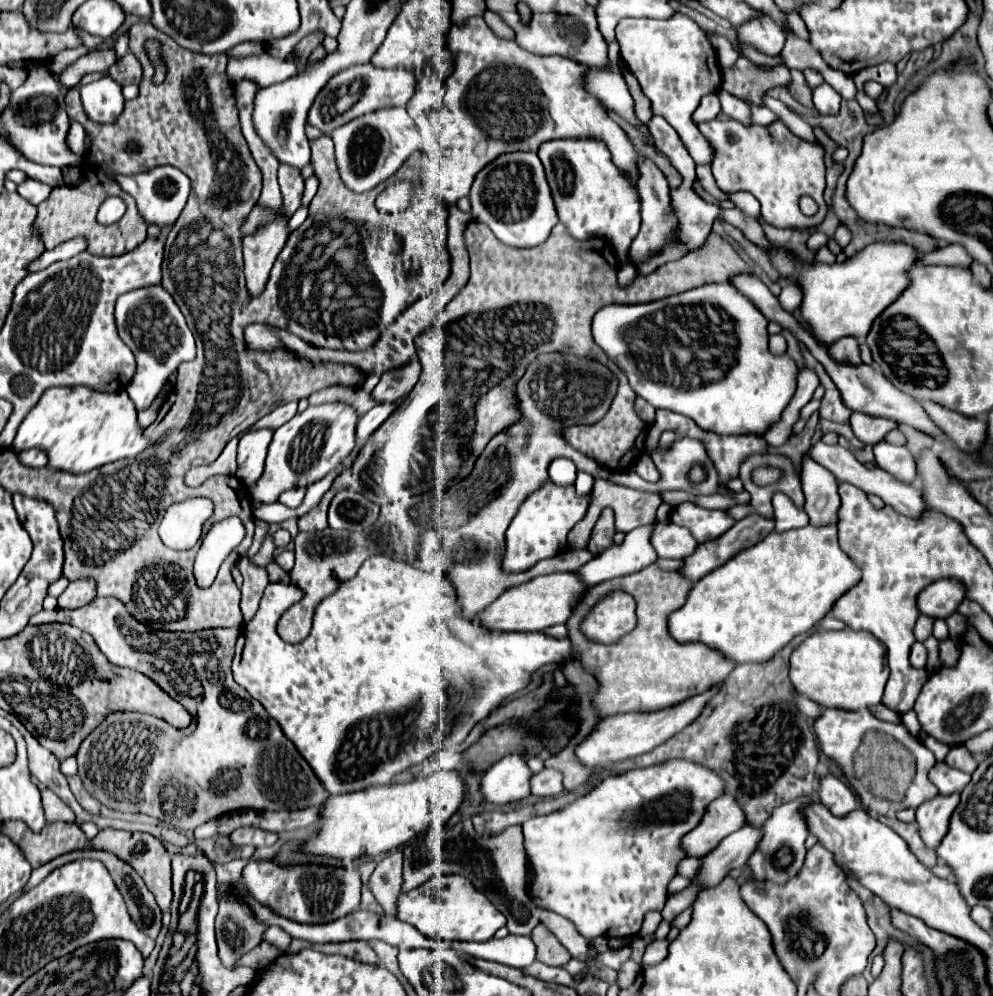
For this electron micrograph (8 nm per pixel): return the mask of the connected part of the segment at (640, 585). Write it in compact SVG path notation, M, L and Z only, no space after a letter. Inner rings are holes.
M648 566L636 574L614 578L584 590L580 602L574 606L568 618L568 638L572 642L572 656L578 660L588 674L598 682L598 690L592 696L592 708L600 718L626 712L656 712L678 702L684 702L696 694L710 690L726 680L736 662L720 656L720 652L710 650L702 644L678 644L668 636L666 620L672 610L678 610L690 590L690 582L676 572L664 572L656 566ZM610 590L626 590L636 600L636 628L624 634L620 642L596 644L582 636L578 630L580 620L588 614L592 604L608 594Z

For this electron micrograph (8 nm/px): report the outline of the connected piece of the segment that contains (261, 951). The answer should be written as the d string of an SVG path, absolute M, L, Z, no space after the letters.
M262 942L260 946L256 946L254 950L250 950L248 954L244 954L238 962L238 966L250 966L250 968L262 968L264 964L272 962L278 954L282 954L280 950L276 950L274 946Z

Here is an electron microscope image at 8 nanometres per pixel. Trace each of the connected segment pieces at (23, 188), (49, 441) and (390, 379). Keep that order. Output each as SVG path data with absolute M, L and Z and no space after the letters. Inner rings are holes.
M26 178L20 186L18 186L18 194L22 196L22 198L26 198L28 202L32 202L32 204L40 204L48 194L50 194L50 186L44 186L42 182L38 182L38 180L32 180L32 178Z
M70 386L48 388L42 394L40 402L20 424L10 448L18 452L40 448L46 452L50 468L70 474L84 474L120 458L136 456L146 446L148 440L142 436L134 402L126 390L98 392L88 386ZM40 420L44 420L44 426Z
M414 358L404 368L396 368L392 372L386 372L378 386L372 390L372 398L376 402L400 402L418 382L420 376L420 362Z

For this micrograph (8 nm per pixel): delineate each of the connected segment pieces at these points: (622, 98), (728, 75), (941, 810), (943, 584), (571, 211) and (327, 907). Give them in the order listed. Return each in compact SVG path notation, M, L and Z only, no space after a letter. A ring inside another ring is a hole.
M586 70L584 72L584 88L592 96L596 96L606 110L616 112L628 124L632 124L640 134L644 134L646 144L654 144L650 130L634 114L632 96L618 70Z
M738 58L736 68L722 70L722 90L732 92L738 98L762 104L762 94L772 86L788 86L790 70L780 66L756 66L746 58Z
M948 794L948 796L934 796L932 800L926 800L916 810L916 824L920 830L922 840L928 848L936 848L944 834L948 832L948 820L954 812L954 808L960 802L960 794Z
M938 580L926 586L918 594L918 610L920 614L932 618L948 618L954 614L956 606L964 600L964 586L952 580Z
M550 140L540 146L538 156L546 170L546 180L552 190L558 220L566 226L572 238L576 240L588 240L594 236L606 238L612 244L614 252L618 252L618 260L626 262L632 238L638 234L640 228L640 198L636 186L632 186L632 182L628 182L628 178L612 164L606 144L600 140Z
M268 860L250 862L242 874L252 896L276 914L302 924L324 924L342 918L360 906L360 874L352 868L326 866L278 866Z

